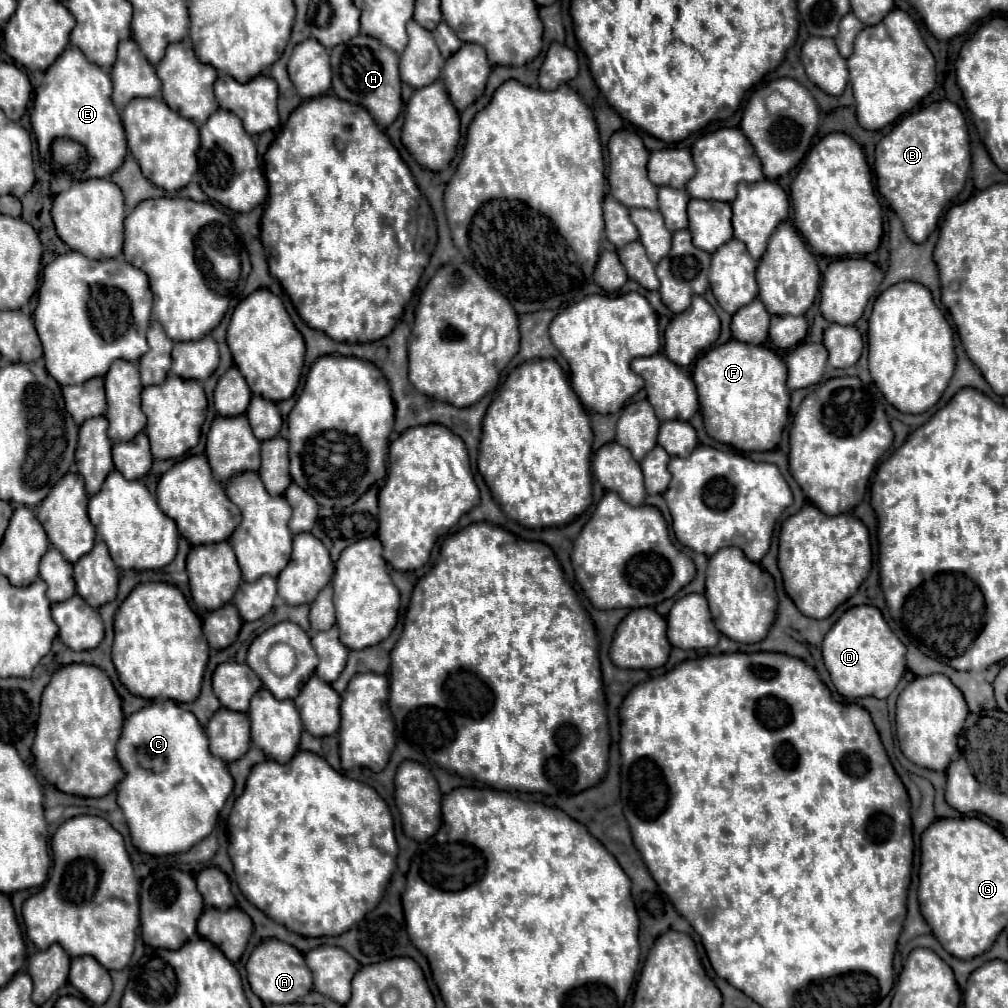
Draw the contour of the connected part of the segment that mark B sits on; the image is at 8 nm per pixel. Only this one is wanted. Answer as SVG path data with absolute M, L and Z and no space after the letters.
M947 99L901 117L875 149L879 193L903 219L905 233L913 243L925 243L925 239L937 229L941 213L965 187L969 169L971 147L965 117L961 109Z

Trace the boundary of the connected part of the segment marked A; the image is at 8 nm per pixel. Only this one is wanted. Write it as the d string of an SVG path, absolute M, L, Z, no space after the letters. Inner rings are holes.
M267 939L253 949L247 961L247 979L253 993L261 997L265 1005L297 1003L313 989L313 977L305 963L303 953L297 951L293 945L283 943L279 939Z

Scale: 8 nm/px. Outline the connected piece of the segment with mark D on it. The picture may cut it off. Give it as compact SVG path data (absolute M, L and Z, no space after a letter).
M851 607L823 639L825 667L843 697L887 699L905 673L905 645L891 631L877 607Z

